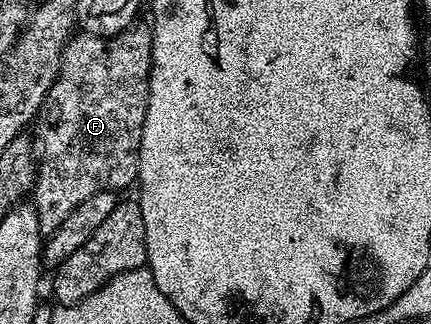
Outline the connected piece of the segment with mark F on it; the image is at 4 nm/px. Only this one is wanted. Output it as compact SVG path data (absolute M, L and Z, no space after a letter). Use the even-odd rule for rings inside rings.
M147 24L130 26L111 38L79 32L67 43L59 74L51 86L51 93L43 101L43 109L37 115L37 146L41 157L37 162L33 205L39 231L44 236L57 232L57 228L61 228L61 220L65 220L65 216L69 216L69 212L73 212L81 200L89 200L89 196L97 196L97 192L123 192L126 186L136 185L141 132L149 104L152 48L151 26Z

